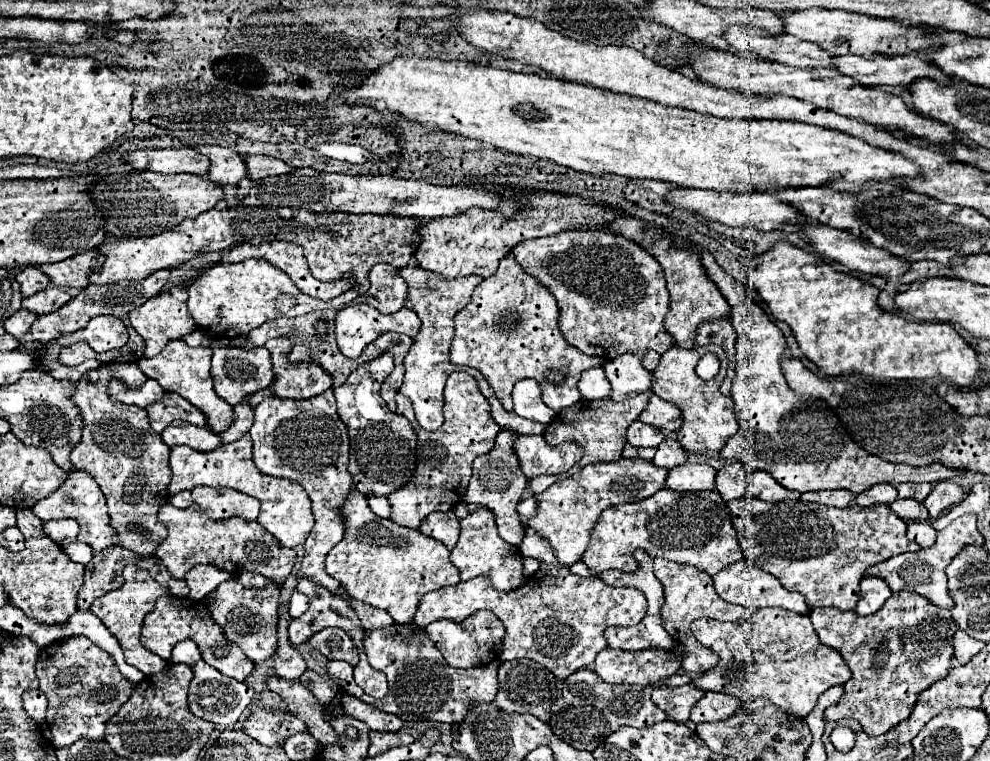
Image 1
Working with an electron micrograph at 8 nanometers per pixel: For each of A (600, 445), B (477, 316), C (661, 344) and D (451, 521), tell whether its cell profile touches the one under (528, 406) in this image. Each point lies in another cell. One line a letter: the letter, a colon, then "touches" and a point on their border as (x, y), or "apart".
A: touches (551, 420)
B: touches (540, 390)
C: apart
D: apart

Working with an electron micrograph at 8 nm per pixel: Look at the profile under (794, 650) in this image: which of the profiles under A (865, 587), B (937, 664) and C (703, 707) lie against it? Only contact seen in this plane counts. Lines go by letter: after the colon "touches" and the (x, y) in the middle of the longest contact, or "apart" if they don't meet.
A: apart
B: touches (831, 647)
C: touches (726, 694)

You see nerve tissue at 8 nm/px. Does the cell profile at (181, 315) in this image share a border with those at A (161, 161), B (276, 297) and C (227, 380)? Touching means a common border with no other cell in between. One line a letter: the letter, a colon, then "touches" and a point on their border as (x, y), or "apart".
A: apart
B: touches (189, 312)
C: apart

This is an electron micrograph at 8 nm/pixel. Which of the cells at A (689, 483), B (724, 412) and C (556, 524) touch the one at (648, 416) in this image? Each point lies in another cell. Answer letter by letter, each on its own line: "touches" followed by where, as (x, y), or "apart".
A: apart
B: touches (671, 405)
C: apart

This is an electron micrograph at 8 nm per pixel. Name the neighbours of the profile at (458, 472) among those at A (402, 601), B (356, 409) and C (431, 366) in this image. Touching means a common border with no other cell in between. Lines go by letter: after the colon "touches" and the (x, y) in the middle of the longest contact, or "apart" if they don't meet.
A: touches (402, 525)
B: touches (415, 450)
C: touches (441, 406)

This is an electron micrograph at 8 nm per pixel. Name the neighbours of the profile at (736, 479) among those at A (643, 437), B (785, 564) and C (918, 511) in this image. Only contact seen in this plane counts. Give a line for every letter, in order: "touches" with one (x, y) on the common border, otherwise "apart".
A: apart
B: touches (735, 498)
C: apart

